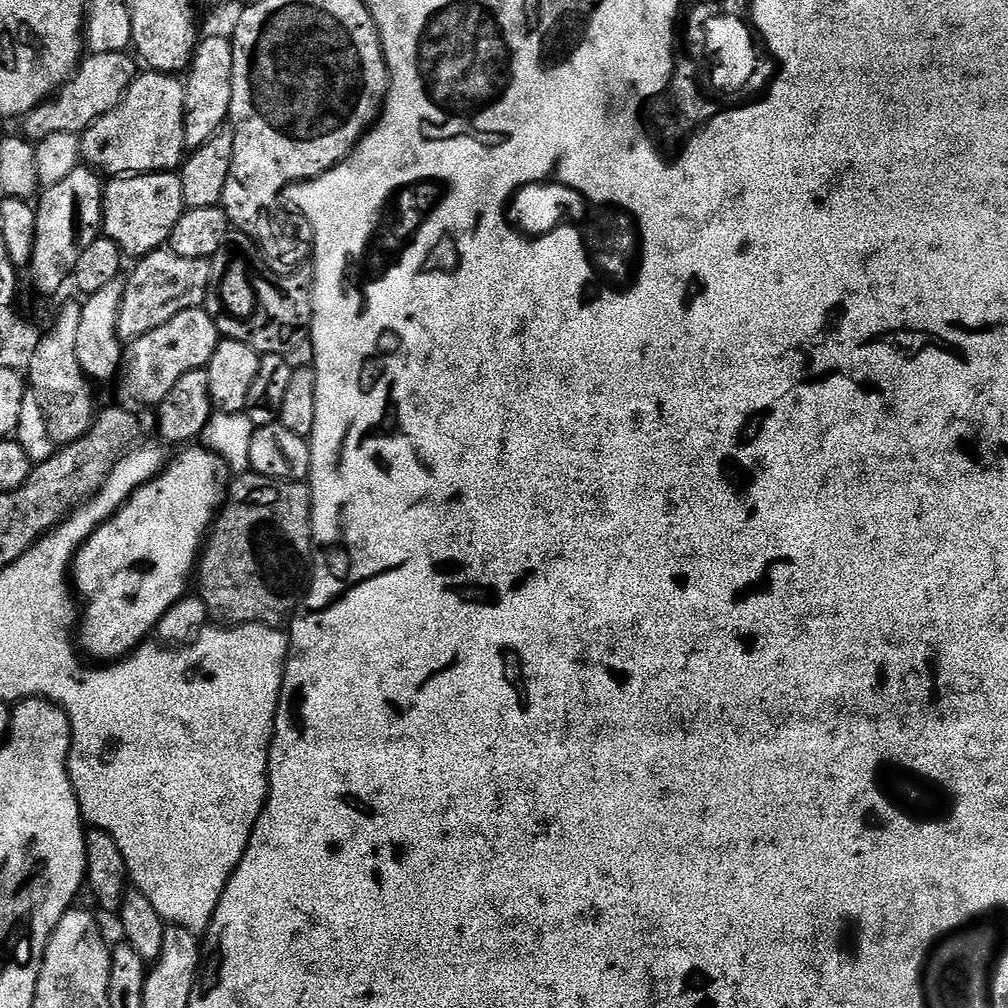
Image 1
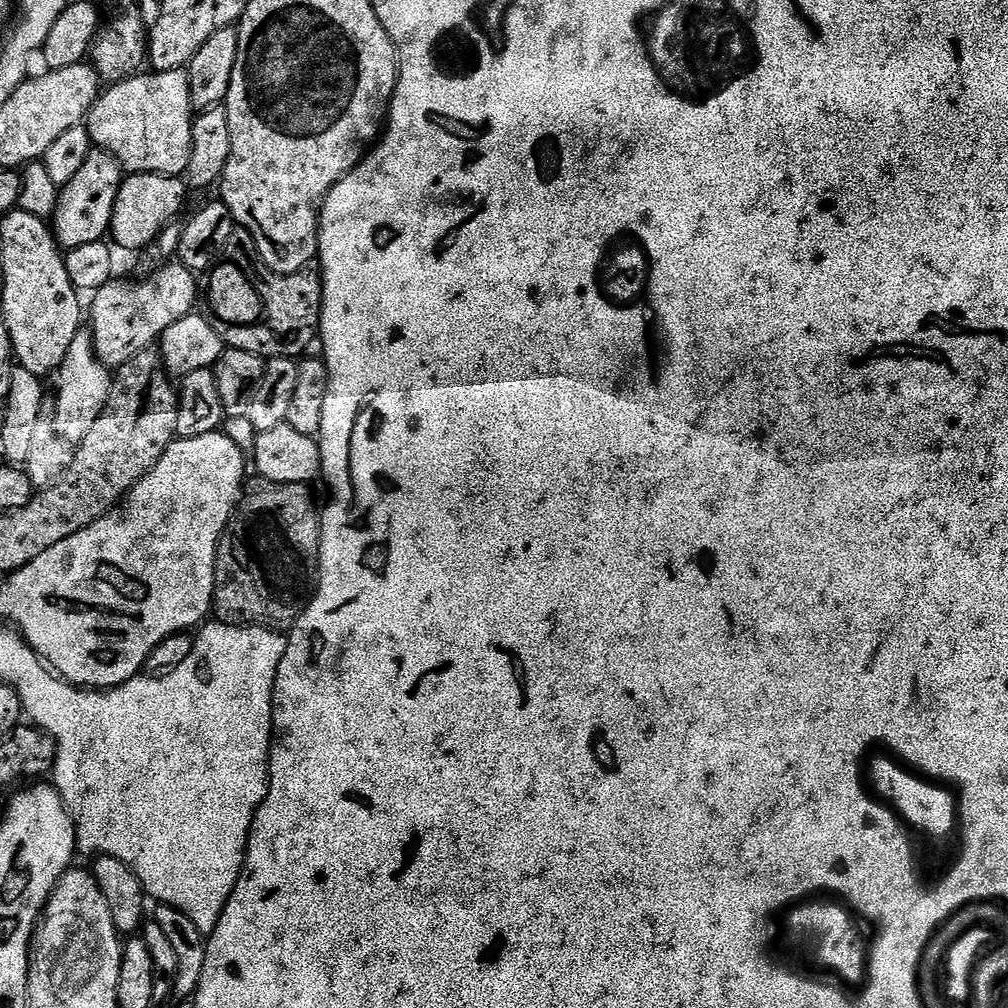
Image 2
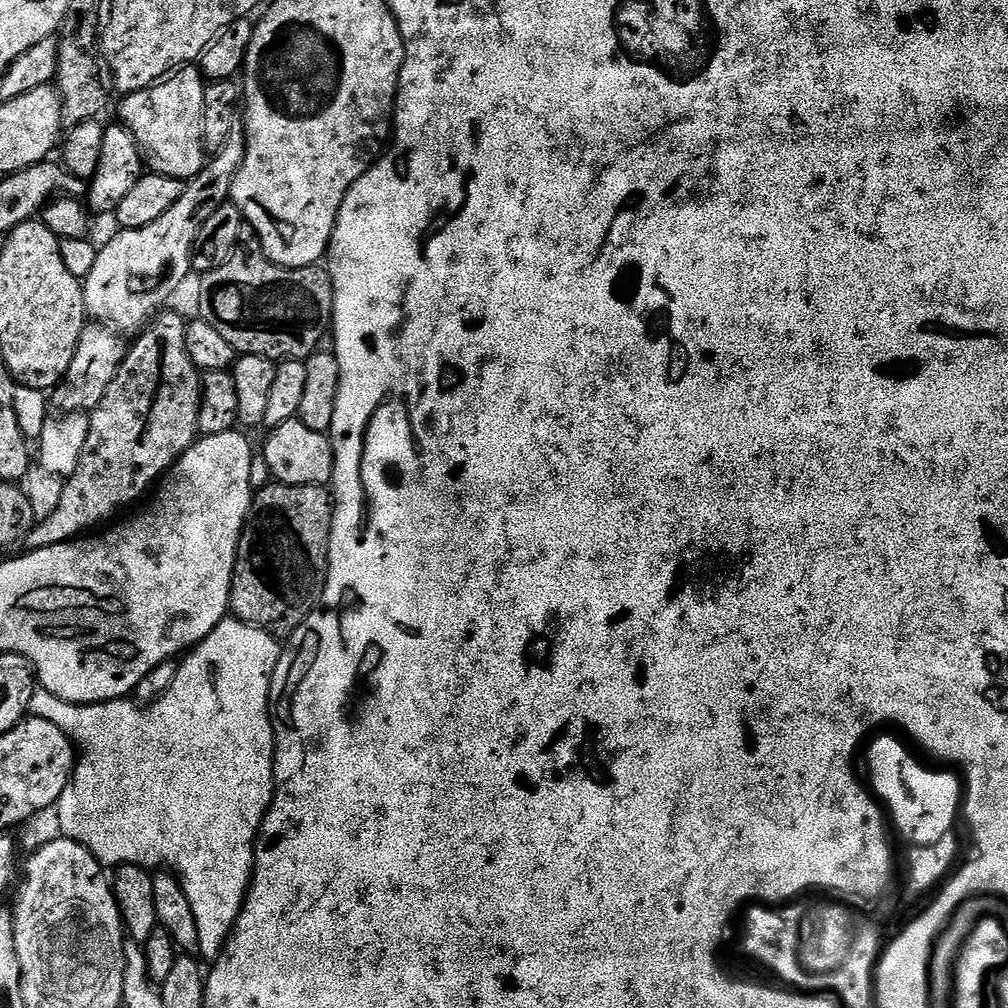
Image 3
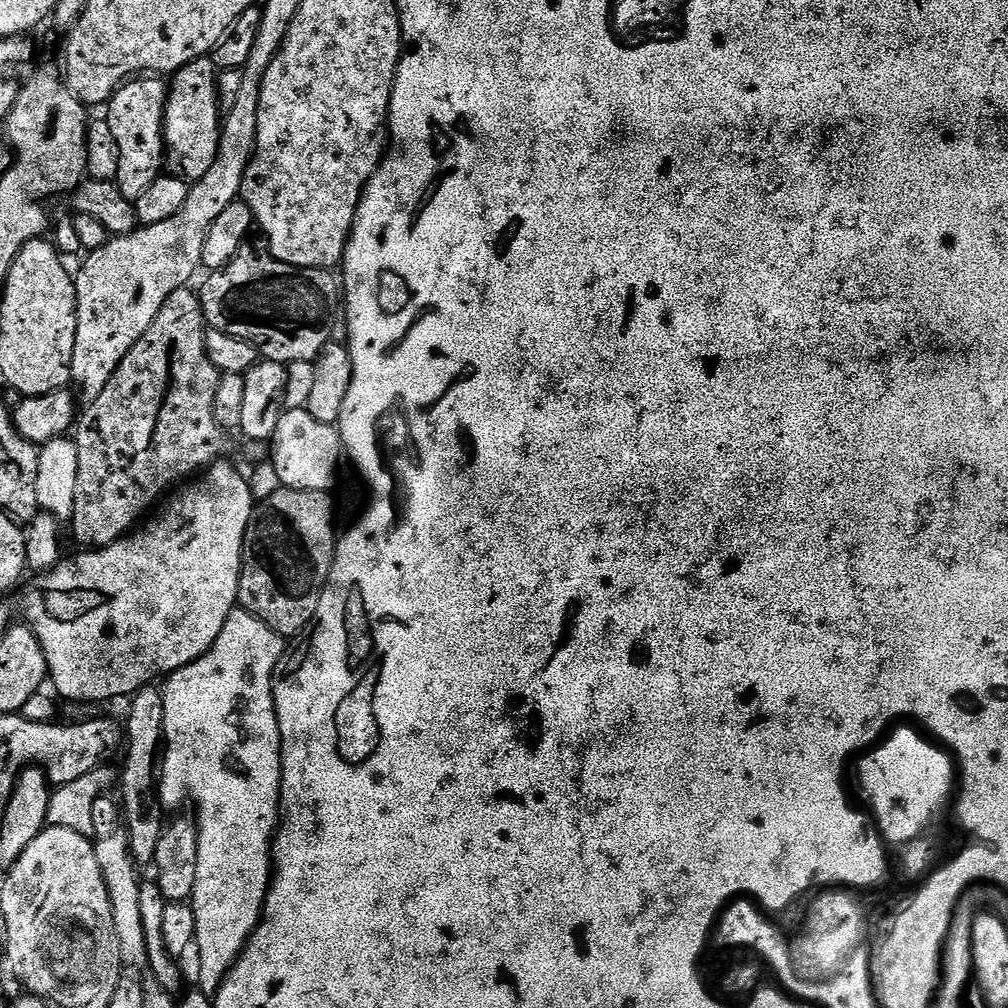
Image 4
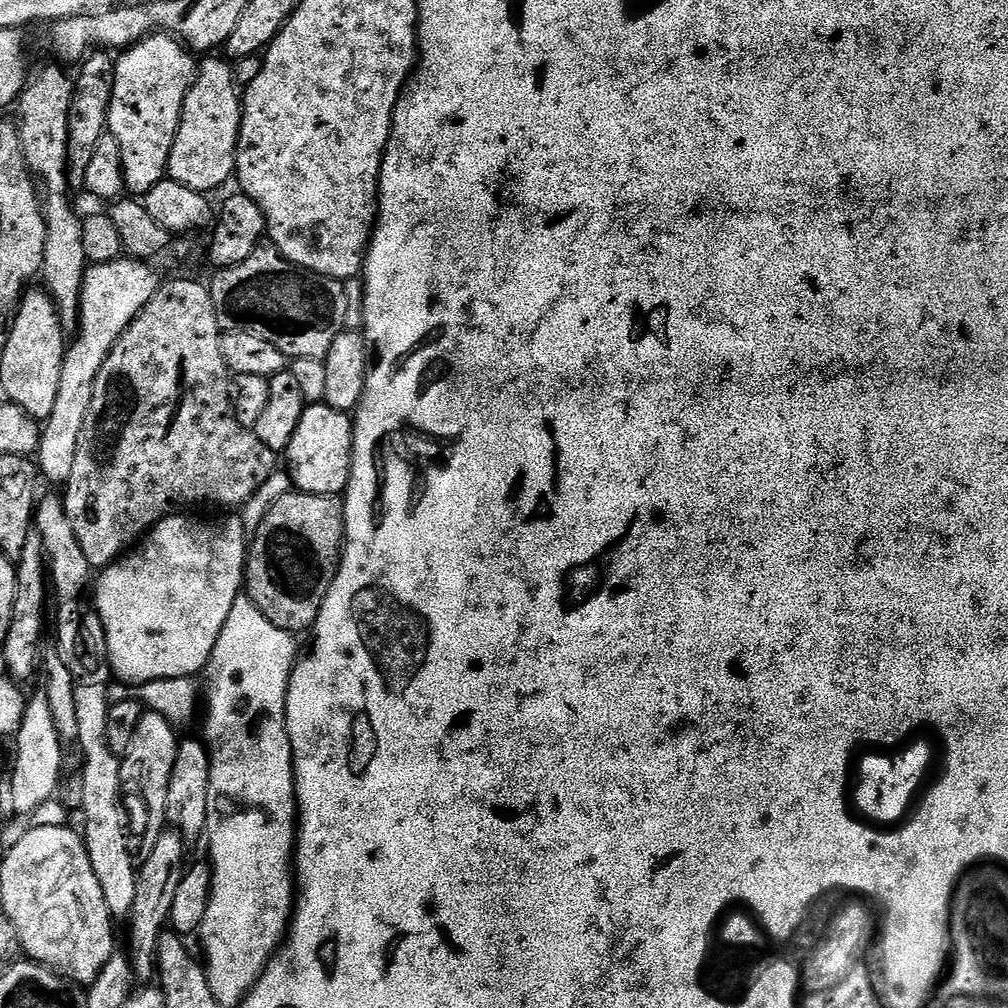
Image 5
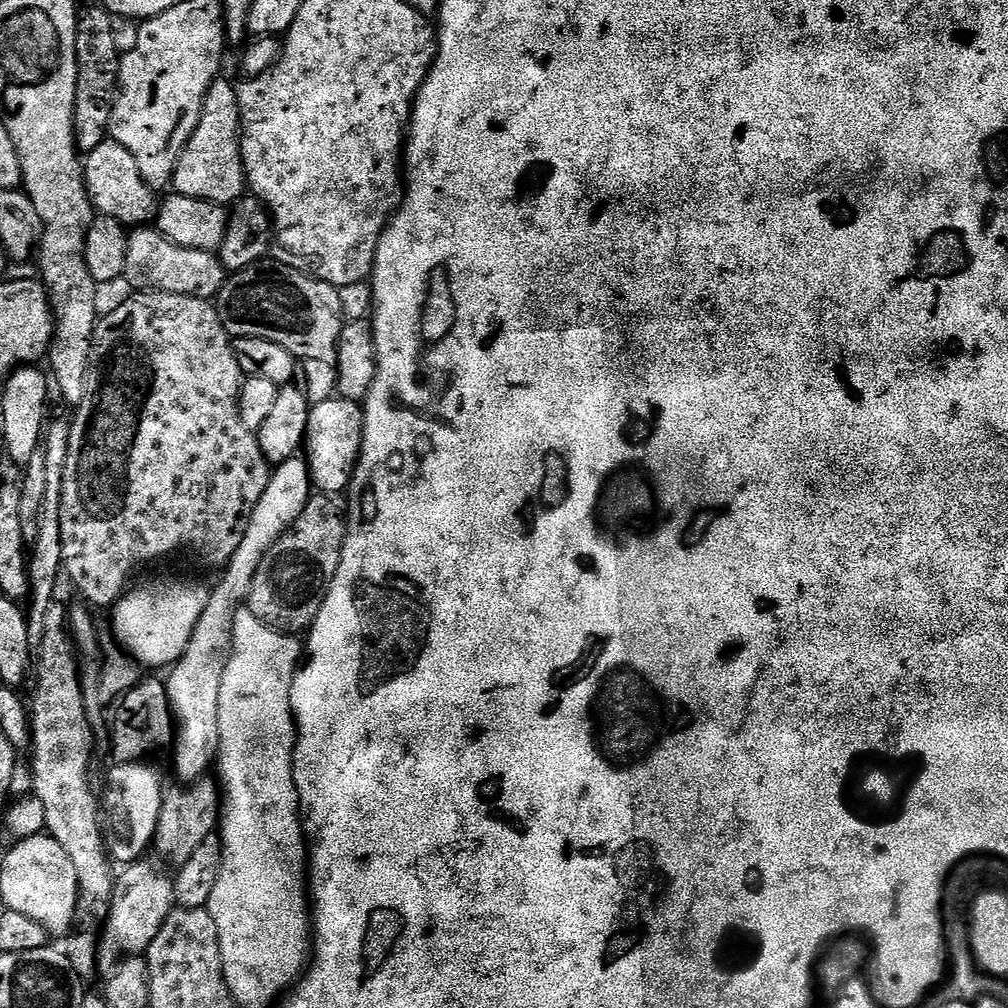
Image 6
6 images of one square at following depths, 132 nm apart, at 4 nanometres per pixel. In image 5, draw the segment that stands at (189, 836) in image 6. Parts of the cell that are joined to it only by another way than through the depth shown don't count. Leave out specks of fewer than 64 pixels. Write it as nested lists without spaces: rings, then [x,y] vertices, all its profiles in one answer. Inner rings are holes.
[[[165,830],[160,833],[158,842],[154,842],[154,850],[150,850],[150,858],[142,862],[136,868],[136,889],[134,890],[134,906],[131,916],[127,917],[128,924],[128,949],[126,955],[132,966],[132,975],[137,981],[148,982],[154,976],[154,965],[156,963],[156,951],[162,929],[171,921],[172,906],[174,904],[174,890],[178,890],[178,882],[185,871],[185,864],[181,861],[184,858],[185,843],[181,840],[179,833],[174,830]]]

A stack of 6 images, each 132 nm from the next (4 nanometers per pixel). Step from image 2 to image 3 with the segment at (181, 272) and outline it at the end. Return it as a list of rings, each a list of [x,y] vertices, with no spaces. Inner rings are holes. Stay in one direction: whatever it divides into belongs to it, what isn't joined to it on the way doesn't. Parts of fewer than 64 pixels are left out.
[[[95,322],[85,323],[82,334],[78,338],[78,346],[74,350],[74,359],[70,362],[70,370],[66,370],[63,380],[50,392],[50,404],[57,413],[82,412],[91,413],[92,409],[102,402],[102,394],[114,382],[114,374],[122,366],[129,345],[124,344],[125,337],[107,324]]]

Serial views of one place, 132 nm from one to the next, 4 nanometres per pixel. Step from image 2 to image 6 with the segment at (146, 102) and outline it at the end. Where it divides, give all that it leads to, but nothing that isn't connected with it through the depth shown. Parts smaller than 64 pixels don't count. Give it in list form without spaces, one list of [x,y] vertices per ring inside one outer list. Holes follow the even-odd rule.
[[[218,78],[208,88],[202,106],[202,114],[198,118],[198,126],[191,129],[190,135],[180,148],[180,157],[176,160],[176,169],[172,175],[171,187],[177,196],[202,198],[215,204],[231,206],[241,199],[246,192],[244,159],[240,157],[240,103],[236,97],[237,85],[225,78]]]

